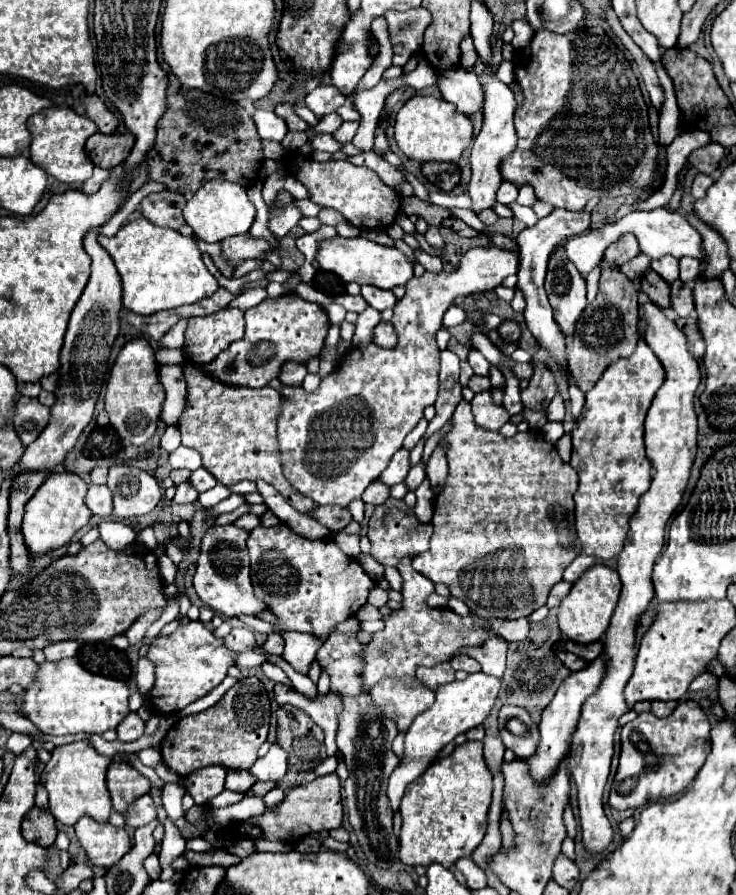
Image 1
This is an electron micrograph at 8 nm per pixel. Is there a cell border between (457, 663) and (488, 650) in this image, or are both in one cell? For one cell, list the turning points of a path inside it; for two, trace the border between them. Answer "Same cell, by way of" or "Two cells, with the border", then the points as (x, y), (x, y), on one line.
Two cells, with the border (452, 658), (461, 657), (463, 655), (472, 657), (473, 659), (475, 659), (475, 661), (479, 662), (479, 665), (481, 665), (481, 672)

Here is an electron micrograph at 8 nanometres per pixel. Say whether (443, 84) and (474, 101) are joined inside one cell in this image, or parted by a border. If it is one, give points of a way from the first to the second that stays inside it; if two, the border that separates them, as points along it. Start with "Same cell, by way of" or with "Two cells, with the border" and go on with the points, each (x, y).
Same cell, by way of (460, 90)

